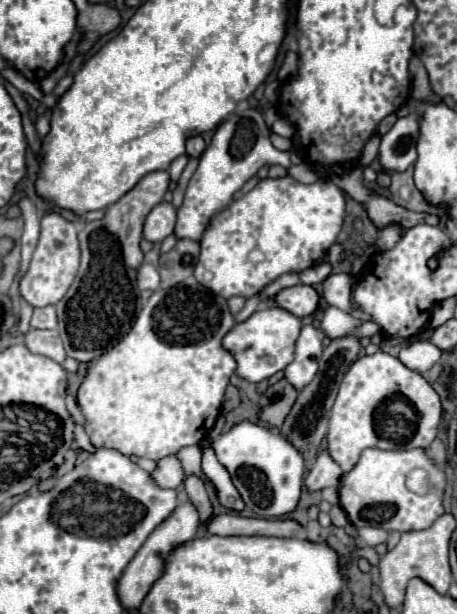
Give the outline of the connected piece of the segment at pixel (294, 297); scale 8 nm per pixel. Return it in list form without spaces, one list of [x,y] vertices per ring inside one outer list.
[[[302,283],[288,287],[288,289],[282,289],[276,295],[276,301],[278,301],[278,307],[294,313],[300,319],[312,315],[320,307],[320,295],[316,293],[316,289],[302,285]]]

